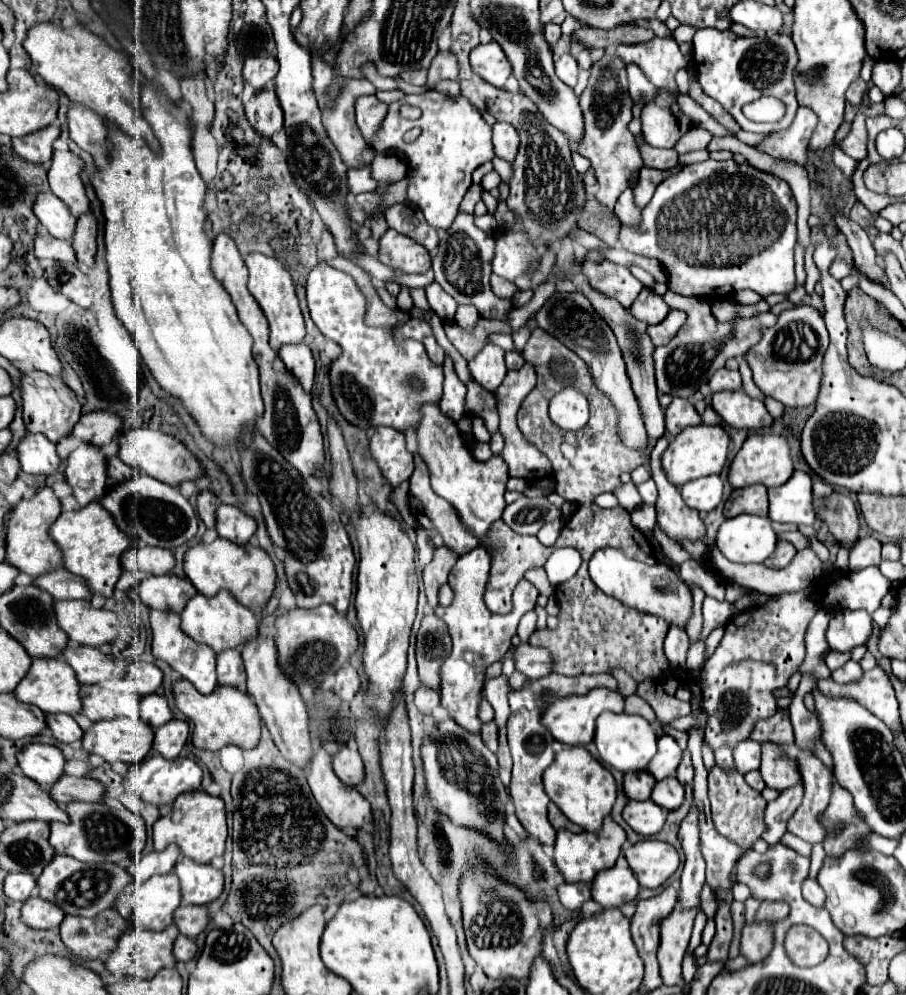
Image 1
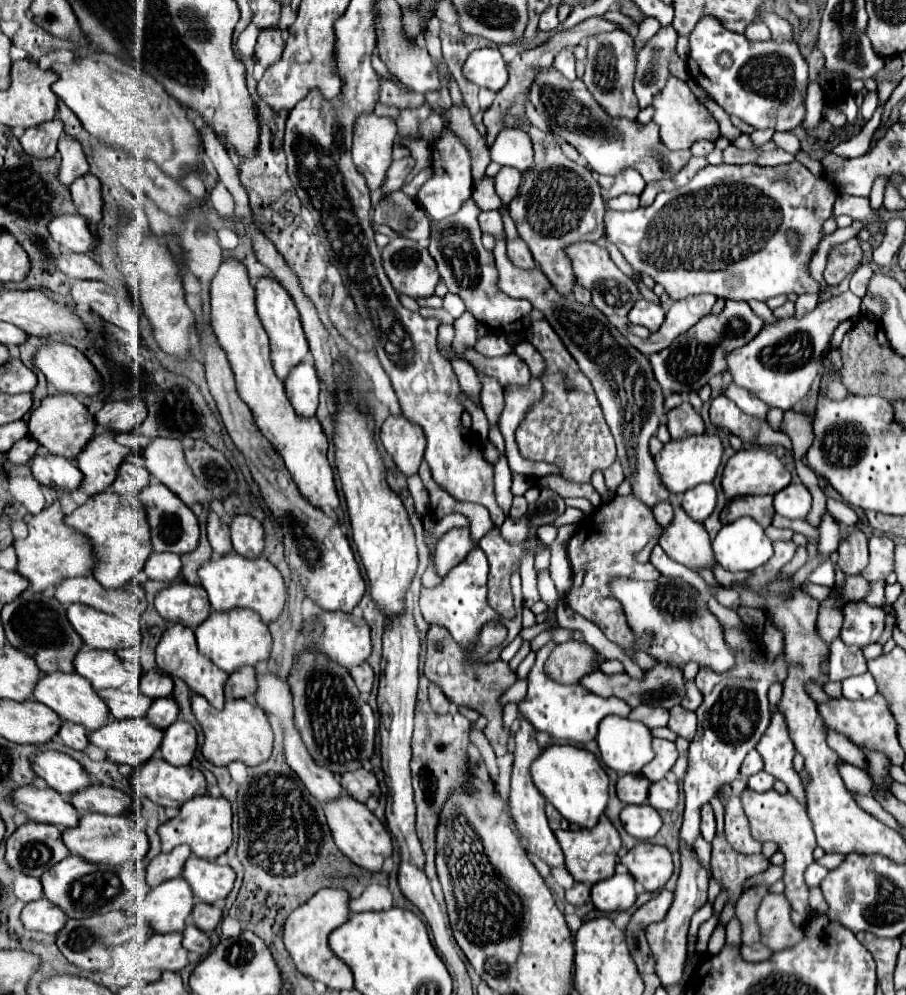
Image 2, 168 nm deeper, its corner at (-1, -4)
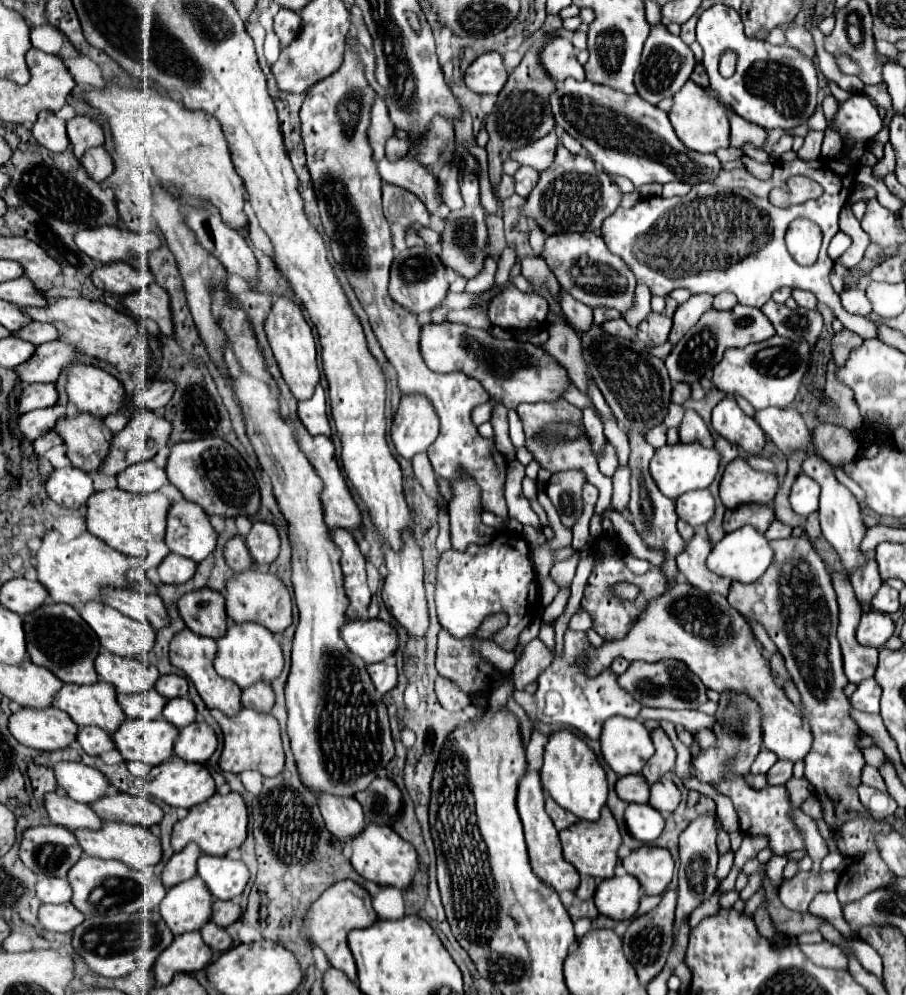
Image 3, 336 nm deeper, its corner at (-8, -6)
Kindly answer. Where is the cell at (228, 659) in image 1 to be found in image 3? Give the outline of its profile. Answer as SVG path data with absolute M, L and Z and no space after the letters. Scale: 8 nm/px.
M257 682L255 686L249 686L247 690L243 690L241 702L243 702L243 708L251 708L251 710L257 710L263 714L271 712L271 708L275 704L275 694L271 692L271 684Z

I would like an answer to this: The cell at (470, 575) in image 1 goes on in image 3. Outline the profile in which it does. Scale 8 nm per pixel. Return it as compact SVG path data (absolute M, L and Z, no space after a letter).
M509 530L499 532L489 544L471 544L463 552L447 550L441 554L435 590L437 616L441 626L455 636L475 634L489 614L505 612L509 616L509 622L495 632L493 640L501 648L513 650L517 646L521 630L533 622L533 608L537 608L537 590L539 584L529 560L529 544L521 534L517 536Z

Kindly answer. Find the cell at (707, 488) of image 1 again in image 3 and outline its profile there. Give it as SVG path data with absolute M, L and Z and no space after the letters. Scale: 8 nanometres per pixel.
M693 490L675 500L677 518L687 522L689 526L703 526L709 522L713 514L713 496L709 490Z

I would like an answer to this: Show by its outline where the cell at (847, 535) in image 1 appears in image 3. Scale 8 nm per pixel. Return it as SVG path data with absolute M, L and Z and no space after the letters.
M871 560L867 566L863 566L851 574L851 586L861 604L871 604L871 600L877 594L881 584L883 584L883 580L879 576L875 560Z

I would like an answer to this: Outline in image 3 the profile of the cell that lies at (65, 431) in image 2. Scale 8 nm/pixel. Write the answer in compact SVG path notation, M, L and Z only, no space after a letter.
M79 412L77 418L63 418L53 428L61 434L67 446L67 458L75 468L85 472L99 472L99 466L109 454L113 434L101 418Z

